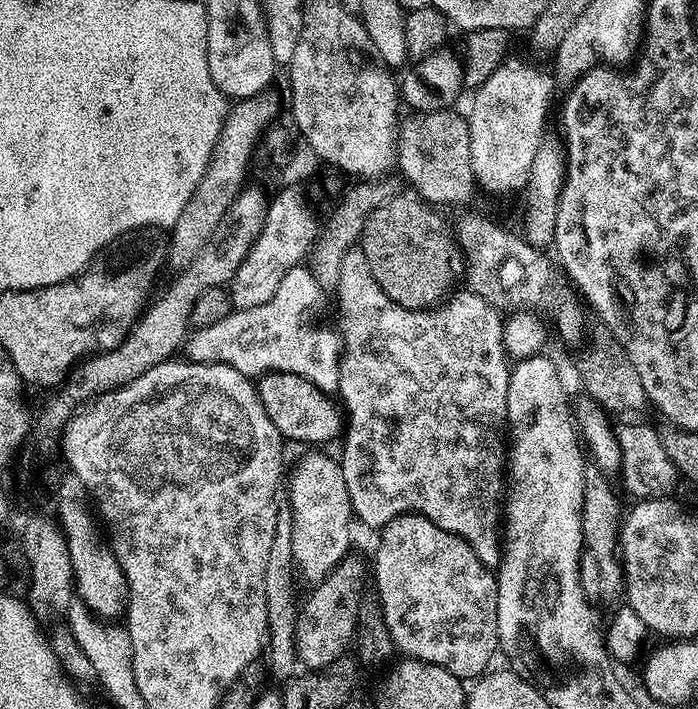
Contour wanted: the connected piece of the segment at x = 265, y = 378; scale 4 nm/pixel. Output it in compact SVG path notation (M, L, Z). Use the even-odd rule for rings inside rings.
M266 372L258 380L260 401L270 414L270 422L280 431L285 441L297 440L304 446L324 446L342 432L342 412L331 404L325 393L319 392L306 378L289 372ZM341 416L341 420L340 420Z

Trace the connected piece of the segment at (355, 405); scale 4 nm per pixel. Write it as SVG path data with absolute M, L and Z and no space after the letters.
M356 246L349 248L340 262L340 278L335 288L336 300L340 303L340 316L344 319L341 324L338 324L342 345L338 396L344 399L343 411L347 415L348 412L352 415L349 420L348 417L346 420L346 435L343 437L343 440L345 439L344 449L338 452L338 459L342 478L346 482L348 500L352 503L353 517L361 520L366 526L379 530L391 522L395 516L401 514L424 516L430 522L434 522L434 526L455 536L461 536L476 551L476 555L483 564L499 565L502 536L498 529L502 524L502 493L506 488L506 452L503 447L500 449L500 432L502 436L502 429L505 427L508 415L506 390L508 389L510 368L506 363L498 365L496 372L492 369L492 360L498 359L499 356L501 358L502 350L498 341L498 322L496 324L496 316L492 313L491 306L488 305L489 301L478 295L477 292L463 290L464 292L453 291L447 299L435 305L434 310L398 306L393 300L386 298L382 286L378 286L378 282L374 282L374 274L370 274L366 254Z

